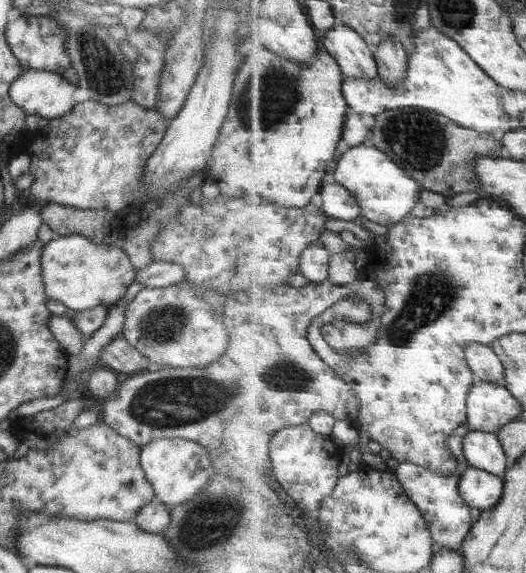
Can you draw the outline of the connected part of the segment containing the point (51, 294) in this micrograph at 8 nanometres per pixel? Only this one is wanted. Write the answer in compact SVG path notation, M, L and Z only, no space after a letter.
M79 234L67 236L53 236L49 242L42 244L40 259L40 276L44 287L44 296L51 301L64 305L70 313L85 311L97 305L111 306L122 299L128 285L134 280L135 270L131 267L126 253L121 249L109 247L105 244L96 244Z

